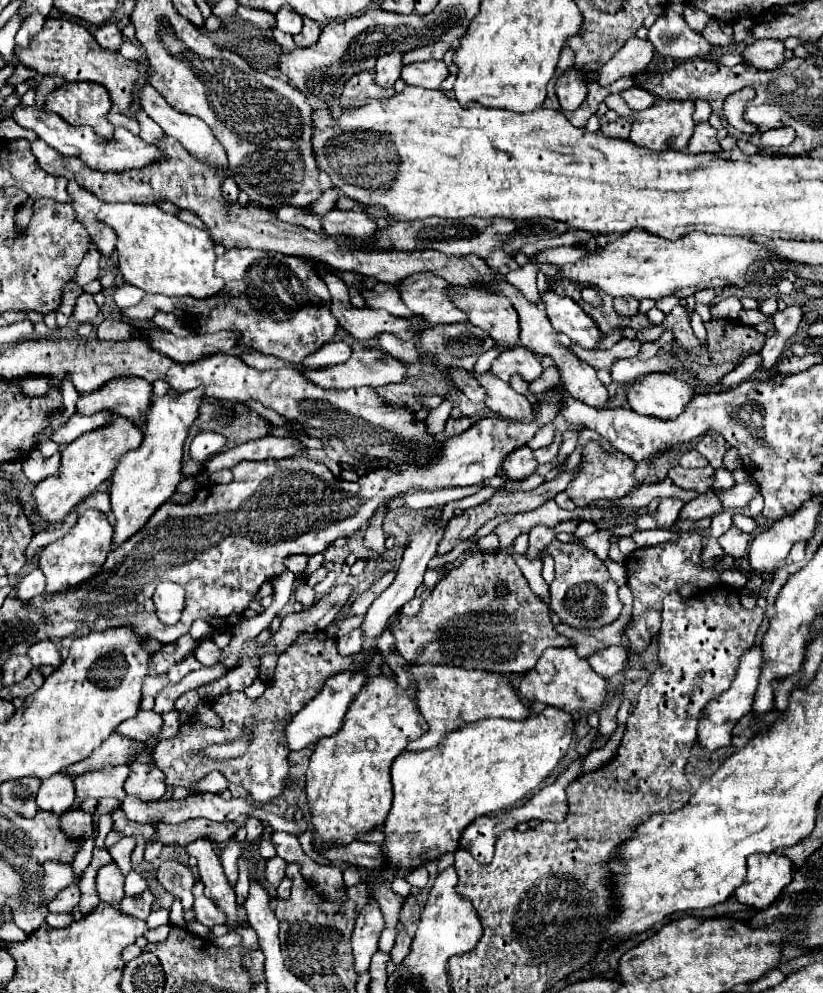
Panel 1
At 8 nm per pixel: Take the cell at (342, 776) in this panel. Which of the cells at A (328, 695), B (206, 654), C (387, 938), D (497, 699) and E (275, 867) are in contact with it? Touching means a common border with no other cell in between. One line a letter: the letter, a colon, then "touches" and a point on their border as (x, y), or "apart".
A: touches (344, 716)
B: apart
C: apart
D: touches (417, 707)
E: apart

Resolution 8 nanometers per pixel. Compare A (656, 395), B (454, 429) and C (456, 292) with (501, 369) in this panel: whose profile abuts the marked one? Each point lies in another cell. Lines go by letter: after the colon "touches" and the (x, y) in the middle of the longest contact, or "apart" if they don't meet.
A: apart
B: apart
C: touches (510, 347)

